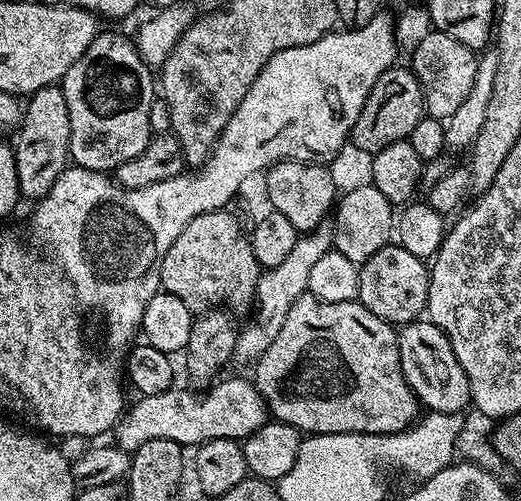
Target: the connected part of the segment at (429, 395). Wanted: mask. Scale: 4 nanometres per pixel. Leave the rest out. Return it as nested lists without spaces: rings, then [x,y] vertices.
[[[416,321],[406,324],[398,337],[401,373],[405,373],[405,381],[420,404],[428,412],[450,415],[466,412],[471,403],[469,377],[465,377],[465,369],[461,369],[461,361],[457,361],[457,353],[453,353],[453,345],[449,345],[449,337],[445,337],[441,328],[430,321]]]

